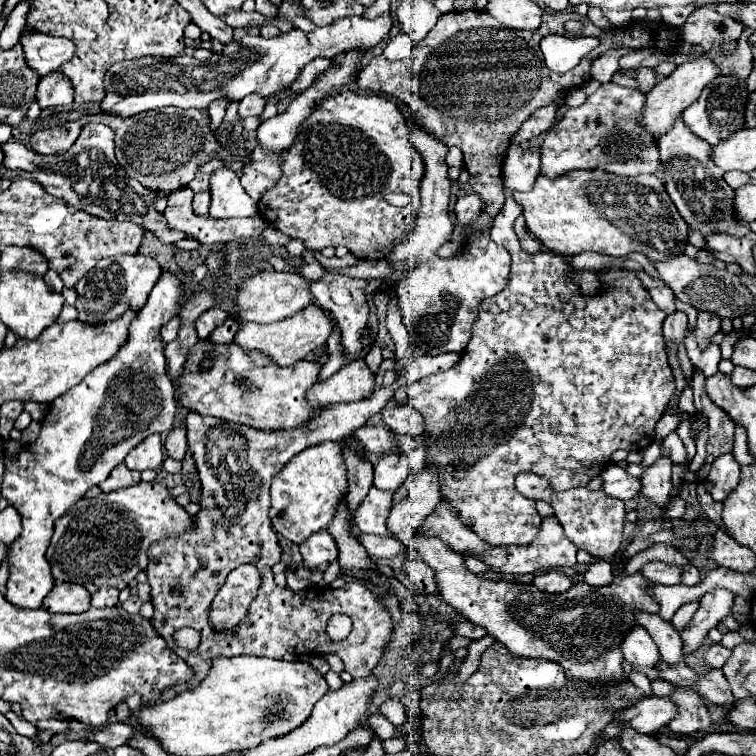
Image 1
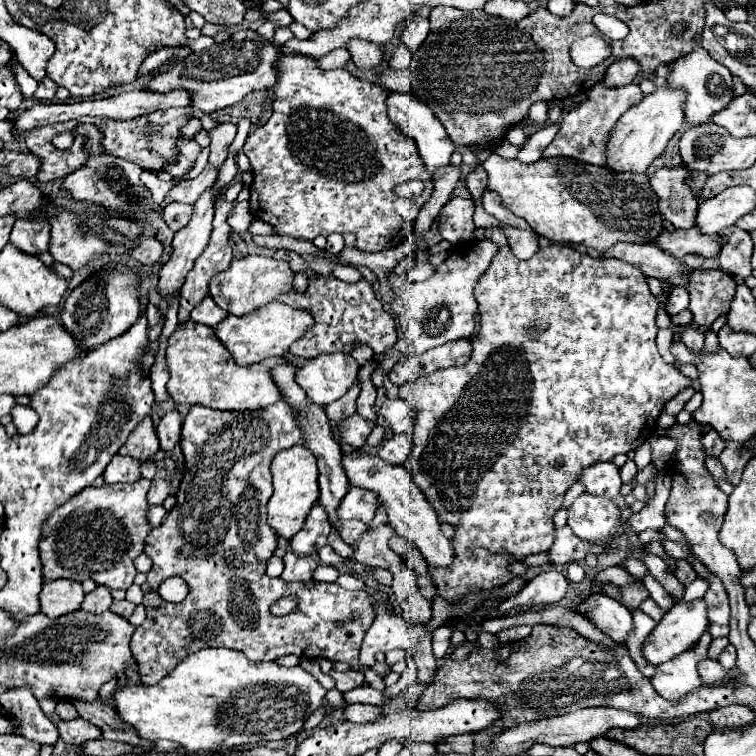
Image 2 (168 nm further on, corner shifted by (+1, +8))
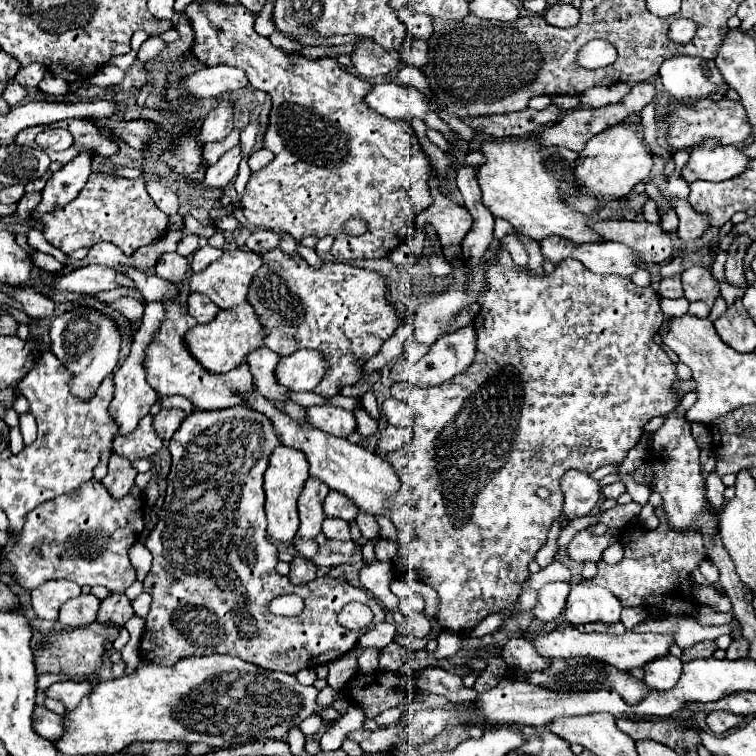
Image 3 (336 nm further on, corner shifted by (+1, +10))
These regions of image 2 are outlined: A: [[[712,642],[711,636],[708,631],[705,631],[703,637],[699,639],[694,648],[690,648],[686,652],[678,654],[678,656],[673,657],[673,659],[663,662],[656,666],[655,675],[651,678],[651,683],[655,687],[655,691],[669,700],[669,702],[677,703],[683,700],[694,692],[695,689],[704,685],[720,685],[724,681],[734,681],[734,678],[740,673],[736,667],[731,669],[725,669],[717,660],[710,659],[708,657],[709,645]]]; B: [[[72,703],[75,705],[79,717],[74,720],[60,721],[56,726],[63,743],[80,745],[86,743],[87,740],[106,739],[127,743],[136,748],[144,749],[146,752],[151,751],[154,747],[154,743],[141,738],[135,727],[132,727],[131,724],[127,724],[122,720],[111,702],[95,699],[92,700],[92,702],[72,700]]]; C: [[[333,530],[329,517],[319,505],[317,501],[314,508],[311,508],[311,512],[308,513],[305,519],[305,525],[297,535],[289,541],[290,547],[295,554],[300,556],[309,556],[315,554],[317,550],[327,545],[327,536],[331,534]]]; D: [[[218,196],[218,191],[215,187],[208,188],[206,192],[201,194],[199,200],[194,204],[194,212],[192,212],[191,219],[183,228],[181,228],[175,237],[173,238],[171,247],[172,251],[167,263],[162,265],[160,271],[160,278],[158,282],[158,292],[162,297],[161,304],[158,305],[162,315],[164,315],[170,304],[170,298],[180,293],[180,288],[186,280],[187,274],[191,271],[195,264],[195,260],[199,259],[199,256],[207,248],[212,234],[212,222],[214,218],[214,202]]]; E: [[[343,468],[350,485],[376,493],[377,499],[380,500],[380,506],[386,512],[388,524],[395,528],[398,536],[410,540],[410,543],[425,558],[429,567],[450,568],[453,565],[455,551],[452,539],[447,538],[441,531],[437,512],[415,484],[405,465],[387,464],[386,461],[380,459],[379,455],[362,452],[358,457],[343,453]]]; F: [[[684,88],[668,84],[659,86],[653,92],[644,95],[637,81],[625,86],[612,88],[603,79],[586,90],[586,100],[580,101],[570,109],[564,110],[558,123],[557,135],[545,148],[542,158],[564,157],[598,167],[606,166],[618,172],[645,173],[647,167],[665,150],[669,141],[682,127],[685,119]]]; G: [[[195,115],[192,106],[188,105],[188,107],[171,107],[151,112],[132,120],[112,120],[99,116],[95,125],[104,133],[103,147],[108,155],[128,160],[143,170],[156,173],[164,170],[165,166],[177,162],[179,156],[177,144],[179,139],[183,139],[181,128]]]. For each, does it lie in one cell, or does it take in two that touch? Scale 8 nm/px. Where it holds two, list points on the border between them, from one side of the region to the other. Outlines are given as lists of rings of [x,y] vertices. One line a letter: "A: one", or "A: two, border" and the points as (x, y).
A: two, border (708, 657), (697, 666), (700, 680), (703, 683)
B: two, border (79, 718), (84, 718), (99, 727), (104, 738)
C: one
D: one
E: one
F: two, border (644, 95), (612, 127), (605, 144), (606, 164)
G: one

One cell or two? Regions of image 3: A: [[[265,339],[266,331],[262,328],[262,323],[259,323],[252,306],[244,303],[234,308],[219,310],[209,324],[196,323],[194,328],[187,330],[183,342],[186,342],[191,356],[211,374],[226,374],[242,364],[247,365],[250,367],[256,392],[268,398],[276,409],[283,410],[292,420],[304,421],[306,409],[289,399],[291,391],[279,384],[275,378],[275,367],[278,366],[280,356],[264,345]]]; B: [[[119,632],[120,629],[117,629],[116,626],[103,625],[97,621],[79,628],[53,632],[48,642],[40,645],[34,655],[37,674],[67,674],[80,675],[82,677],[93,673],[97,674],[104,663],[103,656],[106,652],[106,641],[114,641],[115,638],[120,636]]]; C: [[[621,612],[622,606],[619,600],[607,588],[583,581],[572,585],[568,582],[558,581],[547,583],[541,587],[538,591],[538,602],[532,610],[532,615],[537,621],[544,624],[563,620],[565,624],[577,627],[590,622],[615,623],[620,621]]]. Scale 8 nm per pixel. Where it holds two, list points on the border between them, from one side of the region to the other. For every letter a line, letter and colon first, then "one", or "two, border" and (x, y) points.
A: two, border (263, 345), (261, 344), (250, 351), (242, 360), (243, 363)
B: one
C: two, border (570, 585), (564, 610), (561, 613), (561, 619)

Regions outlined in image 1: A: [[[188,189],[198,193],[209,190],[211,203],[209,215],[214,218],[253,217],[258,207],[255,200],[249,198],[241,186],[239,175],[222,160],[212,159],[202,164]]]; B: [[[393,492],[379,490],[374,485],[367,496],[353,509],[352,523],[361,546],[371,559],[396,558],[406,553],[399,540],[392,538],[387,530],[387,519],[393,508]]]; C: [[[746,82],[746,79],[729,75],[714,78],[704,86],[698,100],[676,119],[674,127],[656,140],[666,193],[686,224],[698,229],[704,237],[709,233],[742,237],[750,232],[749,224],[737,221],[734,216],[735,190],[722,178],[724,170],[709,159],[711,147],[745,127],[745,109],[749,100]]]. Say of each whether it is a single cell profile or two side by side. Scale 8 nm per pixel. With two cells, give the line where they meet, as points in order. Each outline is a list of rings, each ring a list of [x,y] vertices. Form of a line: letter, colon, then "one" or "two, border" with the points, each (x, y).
A: two, border (223, 164), (211, 174), (208, 184), (209, 189)
B: two, border (358, 533), (374, 534), (389, 535)
C: two, border (681, 116), (685, 126), (711, 146)

